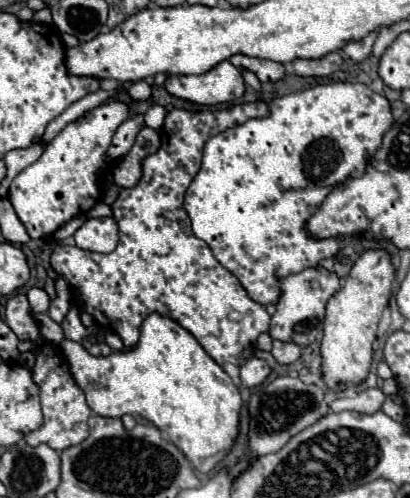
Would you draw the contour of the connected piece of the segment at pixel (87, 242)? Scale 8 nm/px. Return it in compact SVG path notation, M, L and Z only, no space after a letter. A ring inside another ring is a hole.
M89 218L75 234L75 246L91 252L113 252L117 246L117 222L113 218Z

